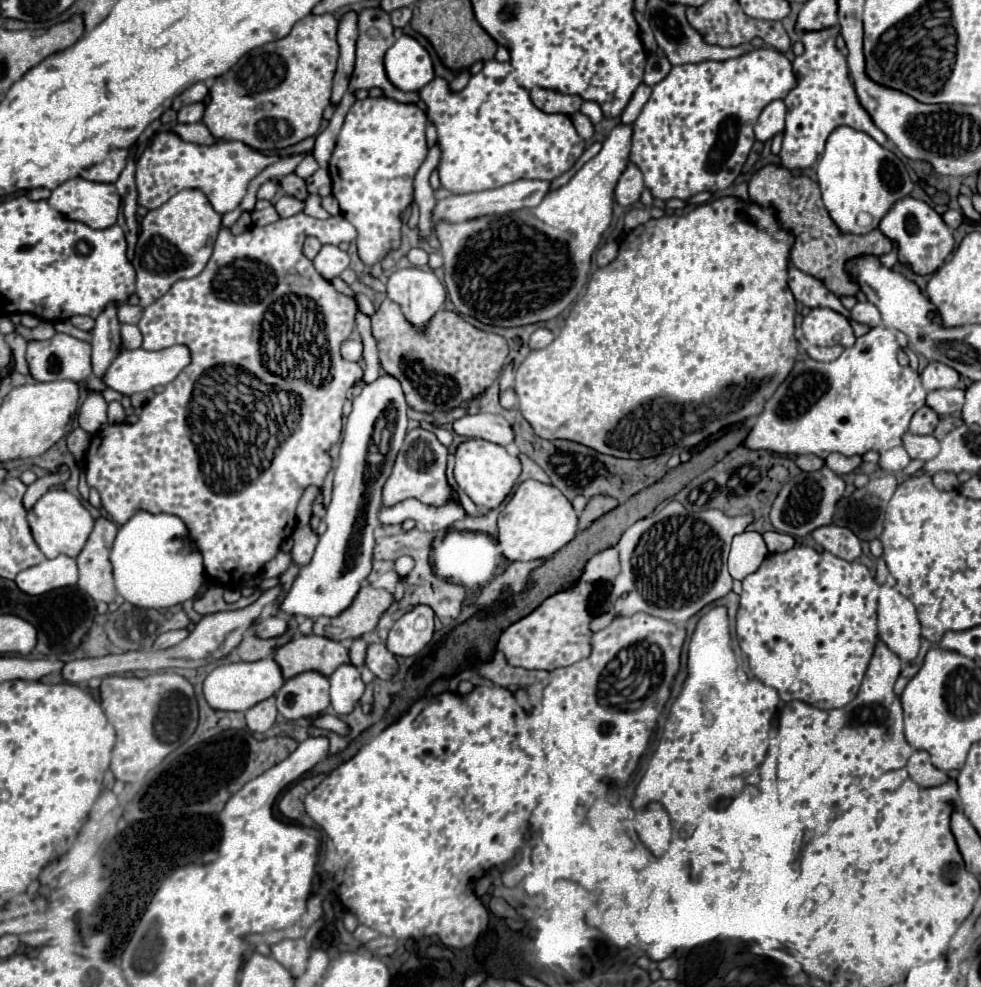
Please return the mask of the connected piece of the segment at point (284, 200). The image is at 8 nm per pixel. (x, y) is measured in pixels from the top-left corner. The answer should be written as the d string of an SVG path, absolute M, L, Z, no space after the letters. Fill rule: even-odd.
M282 196L278 202L276 202L276 212L280 214L280 218L288 218L288 216L294 216L298 212L302 212L304 208L304 202L294 198L294 196Z

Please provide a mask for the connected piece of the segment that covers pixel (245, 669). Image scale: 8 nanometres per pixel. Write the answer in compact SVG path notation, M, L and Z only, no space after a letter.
M264 658L258 662L238 662L238 664L222 664L212 670L204 680L204 696L214 710L234 710L244 712L254 704L270 698L284 684L282 670L274 658Z

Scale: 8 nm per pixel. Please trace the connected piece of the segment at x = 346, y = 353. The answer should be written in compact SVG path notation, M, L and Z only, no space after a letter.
M352 340L352 344L346 342L342 346L342 356L346 360L360 360L362 358L362 342L358 342L358 340Z

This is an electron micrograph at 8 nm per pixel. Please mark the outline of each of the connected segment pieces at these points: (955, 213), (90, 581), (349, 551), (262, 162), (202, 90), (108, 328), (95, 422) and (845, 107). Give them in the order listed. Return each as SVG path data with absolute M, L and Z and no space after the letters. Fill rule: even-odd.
M946 210L942 214L942 218L944 218L944 222L948 224L950 230L956 230L960 226L960 222L962 222L962 212L960 210Z
M98 518L84 550L76 558L80 572L78 584L94 602L112 604L118 596L112 578L112 566L108 560L116 532L116 524L108 522L106 518Z
M388 374L380 376L374 384L364 386L362 394L354 398L354 408L346 420L340 456L334 470L332 500L324 516L328 528L320 536L312 560L306 566L300 566L292 588L280 604L282 612L306 618L332 618L354 602L362 580L372 572L374 530L380 524L378 510L382 506L382 488L406 436L406 412L408 406L402 386Z
M158 132L136 164L138 204L154 210L184 188L200 188L208 196L214 210L226 214L242 202L250 180L278 160L278 156L264 156L258 150L252 150L250 146L244 146L244 142L236 140L220 140L218 144L202 146L184 142L172 132Z
M198 82L194 86L190 86L188 90L184 90L172 104L172 108L180 108L186 104L194 104L194 102L204 102L204 98L208 96L208 88L204 82Z
M110 304L98 318L92 330L92 372L102 378L104 370L120 352L120 322L116 318L116 304Z
M100 392L88 394L88 398L84 400L84 404L78 410L80 428L84 428L90 434L100 432L108 424L106 408L108 408L108 404L106 404L106 400L104 400L104 396Z
M838 26L826 28L820 32L804 32L802 44L804 52L796 56L794 74L798 86L786 96L786 130L784 130L784 144L780 152L780 162L788 170L806 170L810 168L816 158L824 152L824 144L828 134L836 130L836 126L852 126L870 134L878 144L886 144L886 134L876 128L870 114L860 104L856 90L848 76L846 58L836 48L836 36L840 34Z

